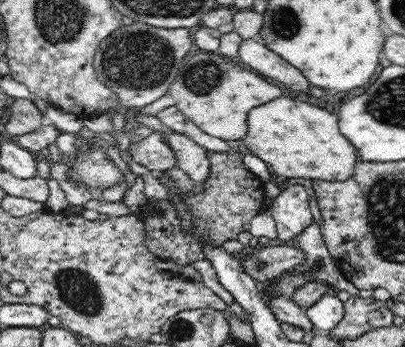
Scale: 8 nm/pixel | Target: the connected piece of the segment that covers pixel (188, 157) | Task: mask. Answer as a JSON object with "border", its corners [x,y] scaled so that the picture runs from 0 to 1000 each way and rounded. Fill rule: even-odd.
{"border":[[[449,386],[412,389],[410,409],[430,435],[435,478],[462,496],[477,524],[504,533],[519,501],[509,429]]]}

